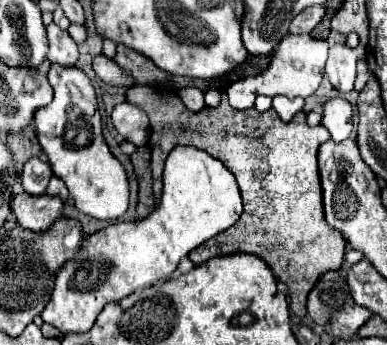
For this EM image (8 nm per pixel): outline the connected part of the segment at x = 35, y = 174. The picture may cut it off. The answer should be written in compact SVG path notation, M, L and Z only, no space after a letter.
M28 158L20 172L20 182L24 186L24 192L32 196L44 194L50 178L52 178L52 168L42 158Z

